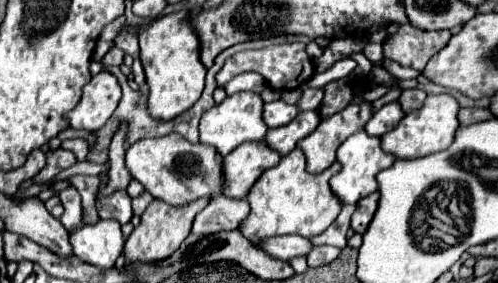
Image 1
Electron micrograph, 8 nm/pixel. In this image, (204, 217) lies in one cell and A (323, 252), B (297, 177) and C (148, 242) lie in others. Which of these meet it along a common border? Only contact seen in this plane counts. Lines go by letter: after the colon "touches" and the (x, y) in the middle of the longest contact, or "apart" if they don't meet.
A: apart
B: touches (247, 214)
C: touches (198, 213)

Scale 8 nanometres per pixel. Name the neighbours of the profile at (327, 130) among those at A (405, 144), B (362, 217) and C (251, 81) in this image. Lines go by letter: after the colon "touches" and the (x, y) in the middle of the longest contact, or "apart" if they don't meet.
A: apart
B: apart
C: apart

